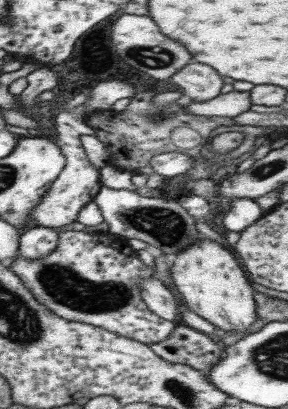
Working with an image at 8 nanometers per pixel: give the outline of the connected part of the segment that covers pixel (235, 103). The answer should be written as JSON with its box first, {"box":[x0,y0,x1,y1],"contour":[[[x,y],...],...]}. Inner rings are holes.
{"box":[176,93,250,118],"contour":[[[224,93],[213,97],[210,101],[202,101],[202,103],[192,102],[182,96],[176,102],[179,103],[180,108],[184,108],[188,114],[198,115],[201,117],[222,117],[233,118],[248,111],[250,101],[248,101],[248,93]]]}

